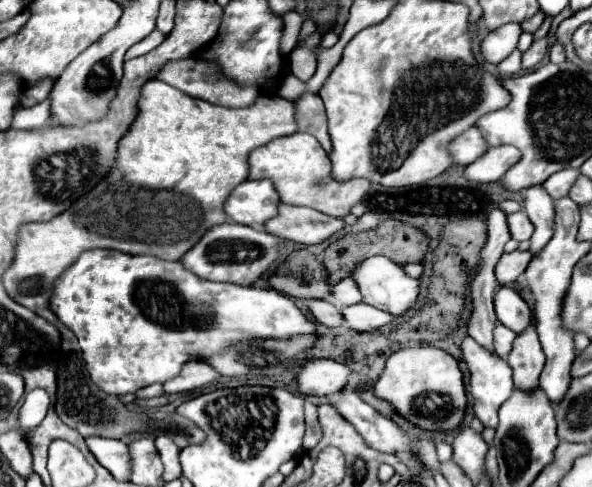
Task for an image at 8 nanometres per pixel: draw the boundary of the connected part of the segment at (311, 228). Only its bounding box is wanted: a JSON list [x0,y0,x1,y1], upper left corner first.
[263,204,345,244]

